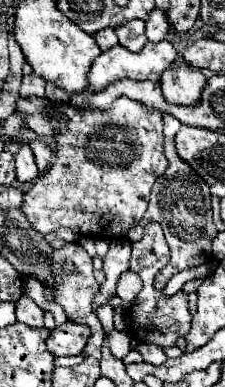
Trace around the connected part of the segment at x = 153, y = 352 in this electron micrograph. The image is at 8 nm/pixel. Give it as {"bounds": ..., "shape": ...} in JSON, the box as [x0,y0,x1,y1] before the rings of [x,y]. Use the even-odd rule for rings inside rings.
{"bounds":[136,343,166,365],"shape":[[[140,343],[136,347],[136,351],[144,357],[146,363],[152,363],[152,365],[162,365],[166,361],[166,355],[160,347],[150,347],[150,343]]]}

